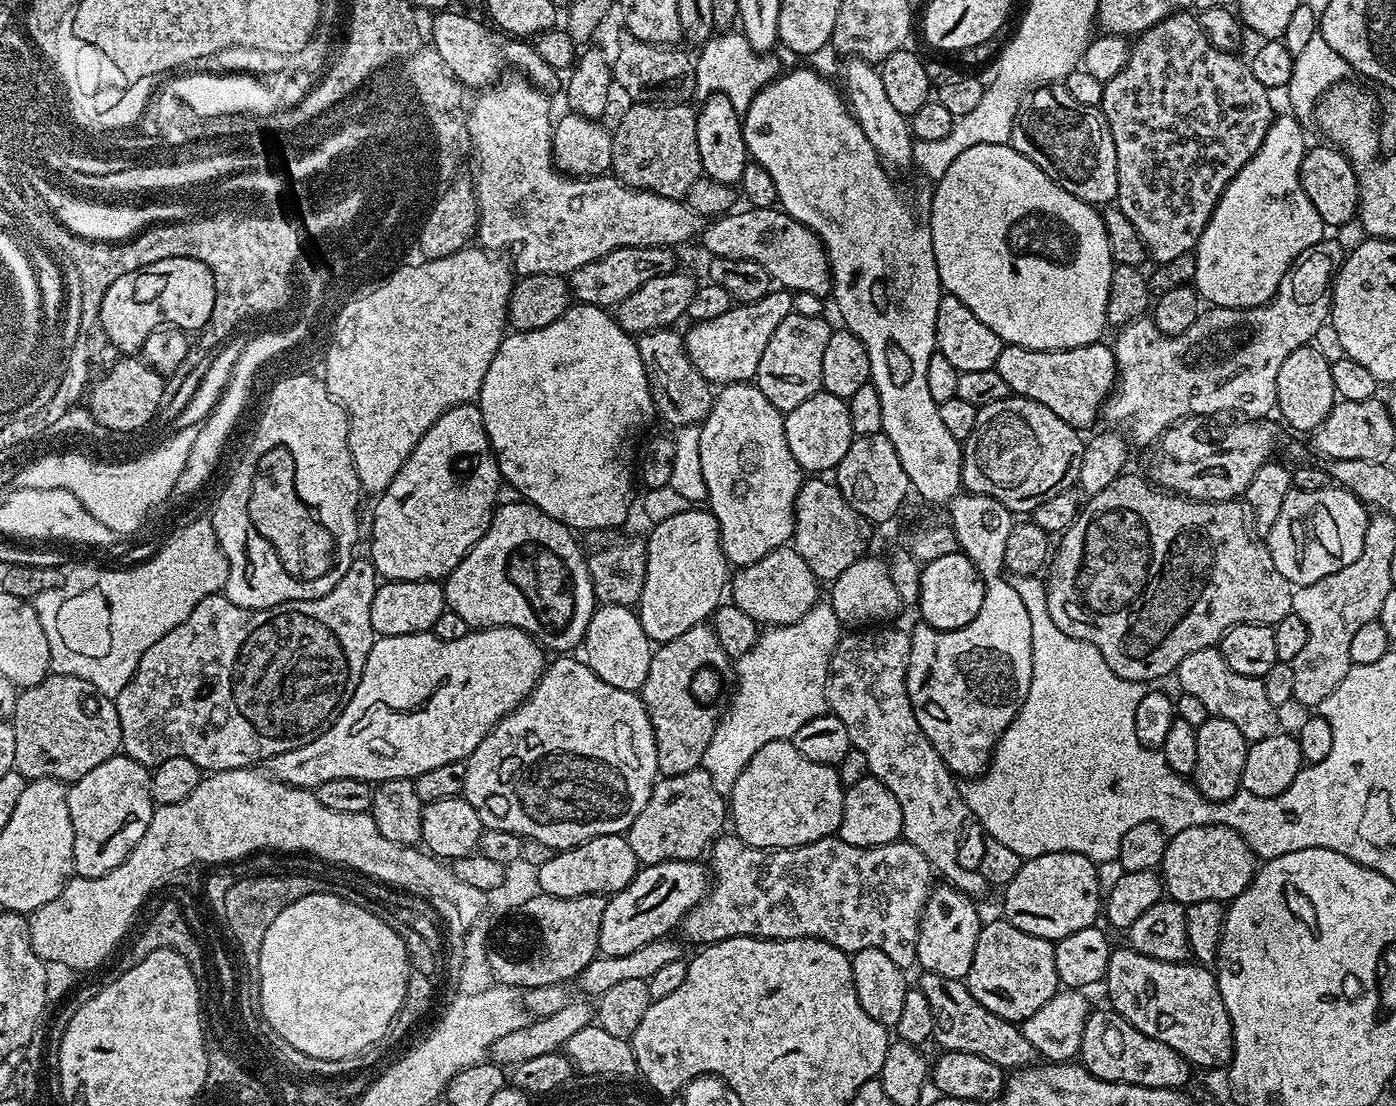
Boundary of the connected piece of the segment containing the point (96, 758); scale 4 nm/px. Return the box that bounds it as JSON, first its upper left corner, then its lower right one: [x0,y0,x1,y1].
[10,674,122,782]

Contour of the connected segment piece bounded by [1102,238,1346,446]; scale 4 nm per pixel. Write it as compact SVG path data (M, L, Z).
M1331 238L1319 240L1298 254L1286 277L1286 287L1281 286L1268 303L1259 304L1256 308L1209 307L1201 311L1190 330L1177 336L1166 336L1151 318L1134 320L1121 327L1115 333L1116 344L1111 345L1116 355L1116 386L1102 409L1103 419L1108 419L1112 426L1125 424L1133 445L1152 446L1166 429L1189 416L1213 418L1219 412L1241 412L1244 415L1241 417L1248 420L1271 417L1276 408L1278 369L1289 354L1294 354L1294 350L1311 345L1316 339L1317 327L1329 319L1332 311L1330 289L1336 273L1344 265L1345 255L1346 248L1338 241Z

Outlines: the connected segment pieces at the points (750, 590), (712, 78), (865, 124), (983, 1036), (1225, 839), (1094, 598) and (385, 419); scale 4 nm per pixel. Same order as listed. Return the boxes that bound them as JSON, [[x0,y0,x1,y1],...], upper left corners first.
[[730,546,821,625],[694,30,783,114],[842,58,914,170],[918,971,1037,1070],[1158,824,1257,906],[1046,475,1294,682],[322,246,514,493]]

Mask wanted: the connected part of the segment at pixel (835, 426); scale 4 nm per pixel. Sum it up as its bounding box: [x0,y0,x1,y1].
[784,390,854,474]

